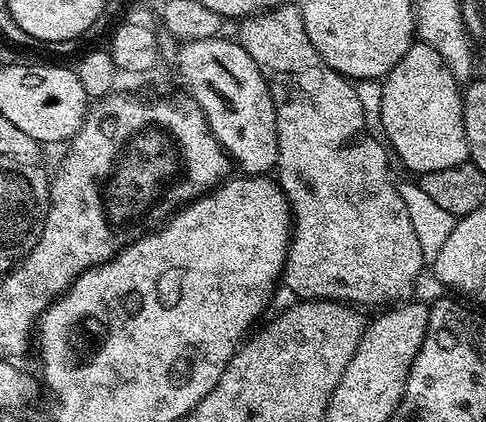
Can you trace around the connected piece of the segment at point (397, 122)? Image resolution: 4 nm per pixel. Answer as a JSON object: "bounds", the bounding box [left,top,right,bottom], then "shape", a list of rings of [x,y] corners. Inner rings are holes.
{"bounds":[382,44,468,175],"shape":[[[412,44],[382,82],[382,137],[406,168],[419,175],[468,161],[462,89],[434,47]]]}

